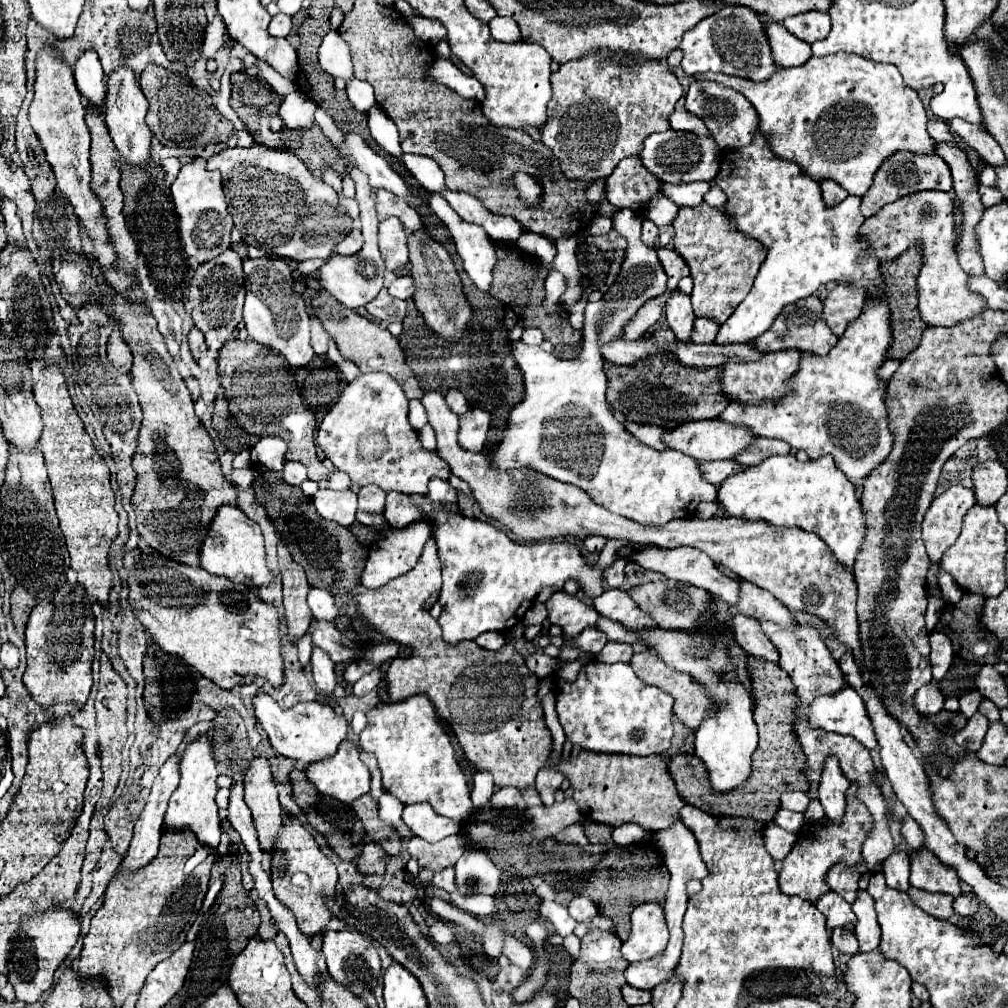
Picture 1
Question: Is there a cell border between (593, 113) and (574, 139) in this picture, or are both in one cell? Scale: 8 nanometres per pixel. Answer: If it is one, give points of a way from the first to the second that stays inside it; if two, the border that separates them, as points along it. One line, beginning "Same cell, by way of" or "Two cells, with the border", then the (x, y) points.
Same cell, by way of (587, 129)

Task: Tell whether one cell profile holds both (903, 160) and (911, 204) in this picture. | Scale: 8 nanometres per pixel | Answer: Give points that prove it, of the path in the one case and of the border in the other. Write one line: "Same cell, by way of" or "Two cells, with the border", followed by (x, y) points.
Two cells, with the border (865, 218), (873, 217), (884, 205), (893, 203), (896, 199), (912, 193), (925, 190), (952, 193)

